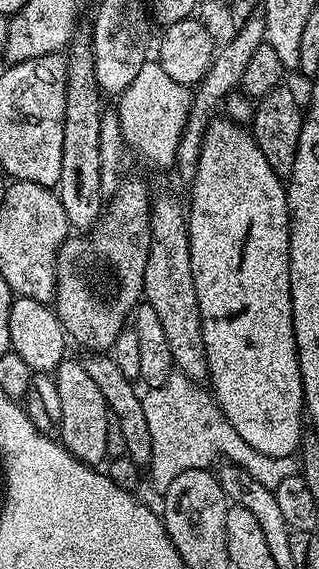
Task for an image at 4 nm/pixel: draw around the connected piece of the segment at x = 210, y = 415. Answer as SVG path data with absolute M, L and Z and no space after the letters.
M172 373L165 381L165 385L147 387L142 392L141 398L145 409L145 422L149 424L149 441L151 442L149 470L151 470L151 483L156 487L156 492L167 491L173 477L177 477L181 473L202 471L220 461L237 464L241 469L245 469L245 473L249 473L249 477L261 481L261 485L265 485L265 489L274 492L280 490L279 486L286 479L296 478L299 475L299 465L294 458L269 457L265 453L257 453L257 449L253 449L253 445L249 445L243 438L237 437L237 429L233 429L233 425L229 425L229 421L223 415L219 404L215 402L210 390L204 389L192 379L186 379L184 375Z

